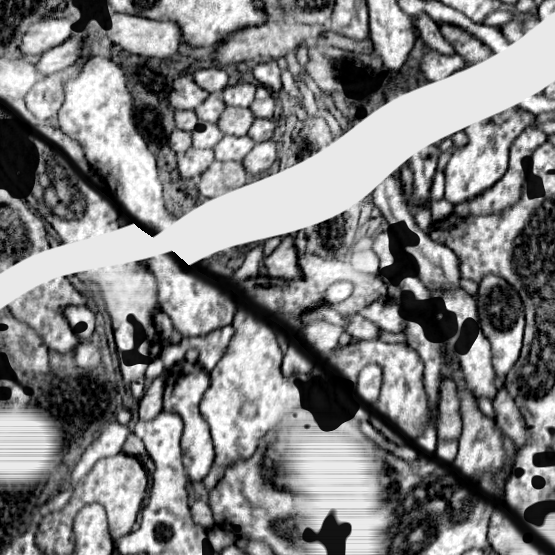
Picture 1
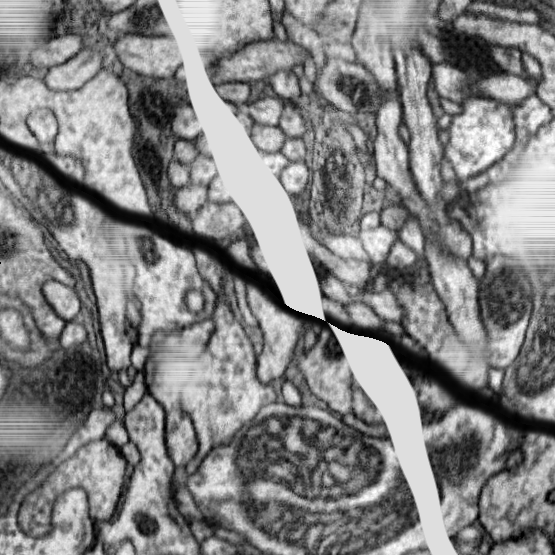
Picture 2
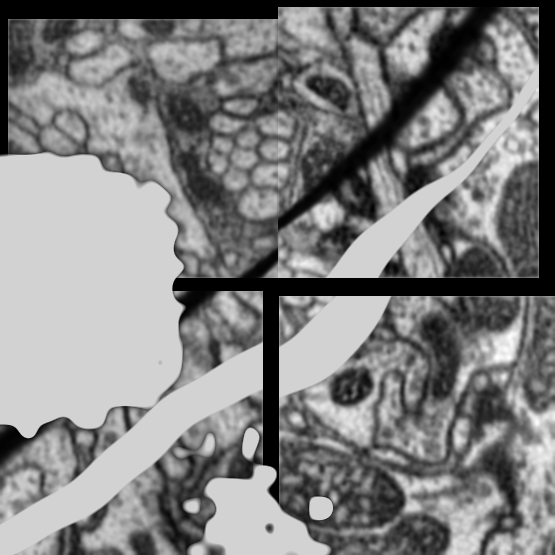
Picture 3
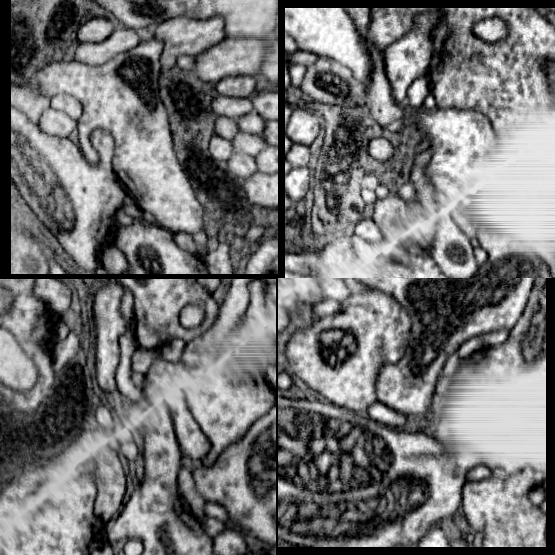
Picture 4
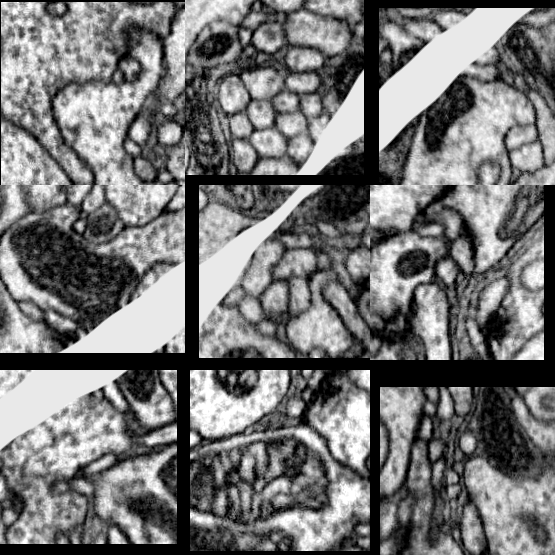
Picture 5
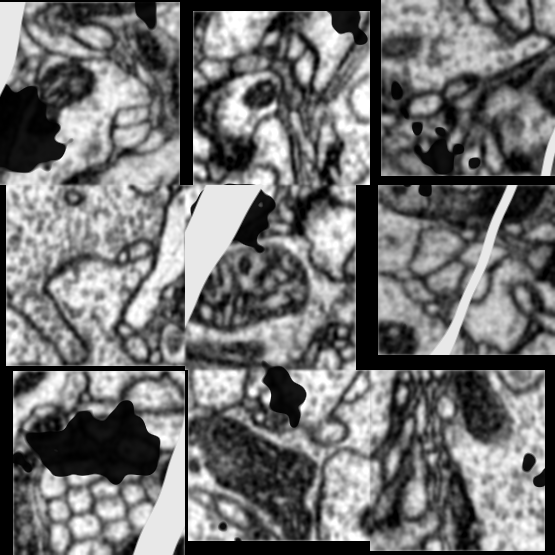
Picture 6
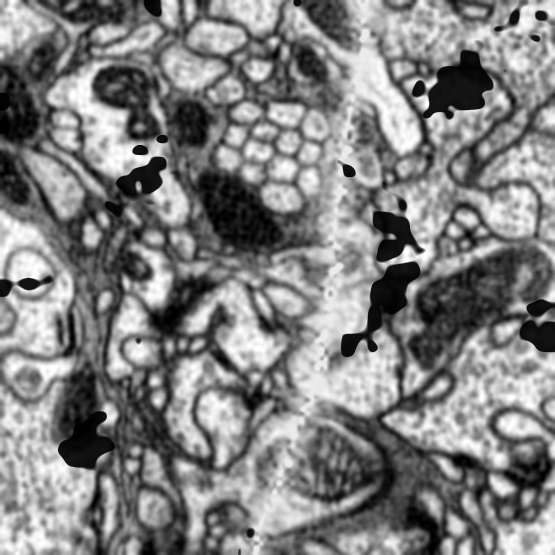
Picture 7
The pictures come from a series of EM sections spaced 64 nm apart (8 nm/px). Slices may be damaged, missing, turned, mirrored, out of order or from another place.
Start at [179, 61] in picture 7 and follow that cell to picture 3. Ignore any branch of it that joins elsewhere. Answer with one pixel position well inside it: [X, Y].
[258, 77]

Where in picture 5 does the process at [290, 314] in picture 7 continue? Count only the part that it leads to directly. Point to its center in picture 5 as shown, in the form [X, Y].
[274, 301]

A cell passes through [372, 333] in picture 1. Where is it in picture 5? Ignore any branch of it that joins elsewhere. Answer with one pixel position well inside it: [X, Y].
[250, 309]

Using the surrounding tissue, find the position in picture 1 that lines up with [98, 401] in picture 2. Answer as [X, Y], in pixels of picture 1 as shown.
[113, 417]

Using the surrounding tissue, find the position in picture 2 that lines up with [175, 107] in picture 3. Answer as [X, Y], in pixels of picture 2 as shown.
[148, 106]

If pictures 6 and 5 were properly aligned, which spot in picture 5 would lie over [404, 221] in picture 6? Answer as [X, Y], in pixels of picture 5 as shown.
[230, 221]

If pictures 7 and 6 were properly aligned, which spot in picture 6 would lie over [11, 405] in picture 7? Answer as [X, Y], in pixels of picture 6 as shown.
[540, 397]

